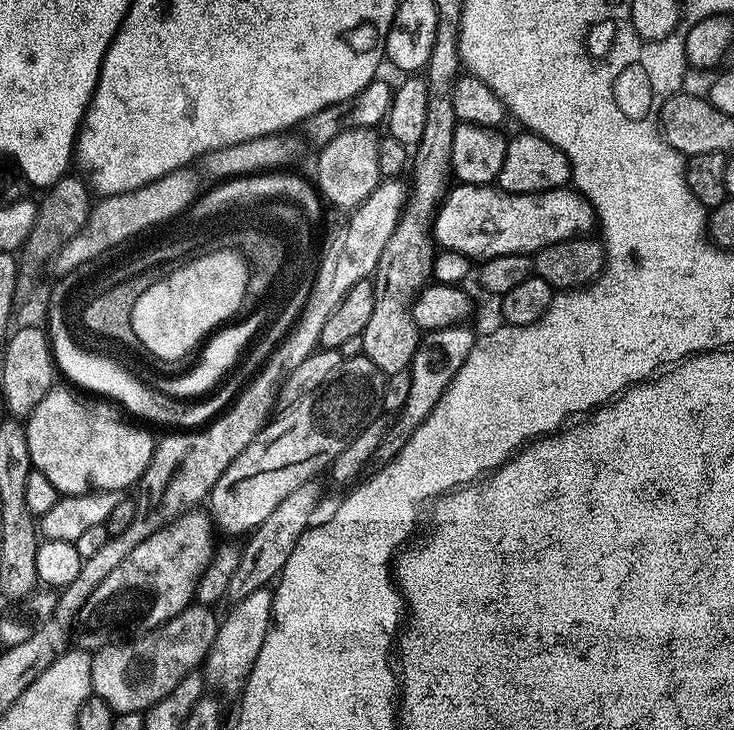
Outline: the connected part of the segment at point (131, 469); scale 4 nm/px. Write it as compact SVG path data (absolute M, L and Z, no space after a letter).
M63 387L50 389L26 418L33 469L50 478L57 493L66 496L131 489L147 470L157 441L147 427L129 422L109 401Z

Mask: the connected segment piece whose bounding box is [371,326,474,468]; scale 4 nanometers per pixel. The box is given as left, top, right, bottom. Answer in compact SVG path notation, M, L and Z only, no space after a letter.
M459 326L436 331L425 331L420 337L420 345L417 346L416 352L412 355L412 367L410 369L412 377L410 378L410 395L406 397L406 402L400 407L396 420L392 425L384 428L384 441L374 450L371 463L376 468L386 466L406 446L410 434L418 430L418 426L434 410L438 398L450 386L454 374L462 370L462 362L466 362L466 354L470 354L474 343L474 335L468 326Z

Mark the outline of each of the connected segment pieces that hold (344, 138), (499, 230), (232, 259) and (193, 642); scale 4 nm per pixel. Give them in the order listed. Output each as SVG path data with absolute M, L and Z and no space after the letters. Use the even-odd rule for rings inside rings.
M349 128L338 133L330 143L319 149L320 161L316 164L315 187L325 201L336 208L353 210L377 188L382 177L379 172L379 144L372 128ZM357 140L361 148L348 148Z
M457 183L445 195L434 221L434 240L441 249L451 250L453 252L461 252L466 254L469 258L476 262L483 262L489 260L491 256L505 256L506 254L535 254L540 248L550 246L554 242L562 242L563 240L574 240L577 238L584 238L589 235L591 228L597 227L598 221L596 219L596 211L592 209L592 204L579 192L573 190L571 187L565 186L562 188L551 188L545 192L527 192L526 194L518 194L517 192L504 192L499 186L489 186L487 184L461 184Z
M206 254L196 256L179 266L173 267L168 276L154 281L134 302L133 328L141 349L160 360L180 360L196 343L199 345L209 334L227 325L239 310L240 303L246 300L248 291L249 261L243 256Z
M189 606L157 628L145 631L135 638L125 638L95 649L90 666L93 693L104 699L113 713L147 712L150 706L154 706L154 702L170 694L170 690L174 690L174 686L178 686L178 682L182 682L186 674L197 671L203 665L210 646L214 644L218 627L218 616L211 611L213 609L208 606Z

